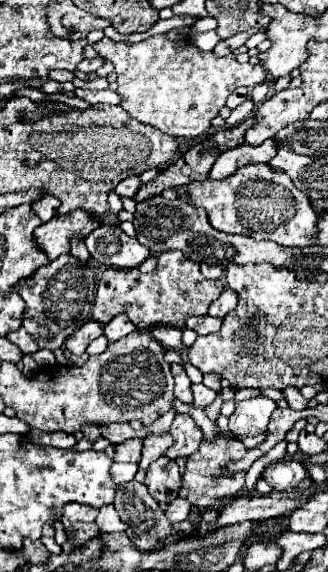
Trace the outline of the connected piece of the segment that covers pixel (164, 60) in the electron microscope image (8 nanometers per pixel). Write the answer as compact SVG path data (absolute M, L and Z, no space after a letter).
M166 34L150 36L142 42L114 42L104 36L94 44L94 50L114 64L118 74L116 92L124 98L122 108L138 122L176 138L204 134L234 88L254 88L266 80L266 70L260 64L240 64L234 54L216 58L196 48L190 40L170 40Z

